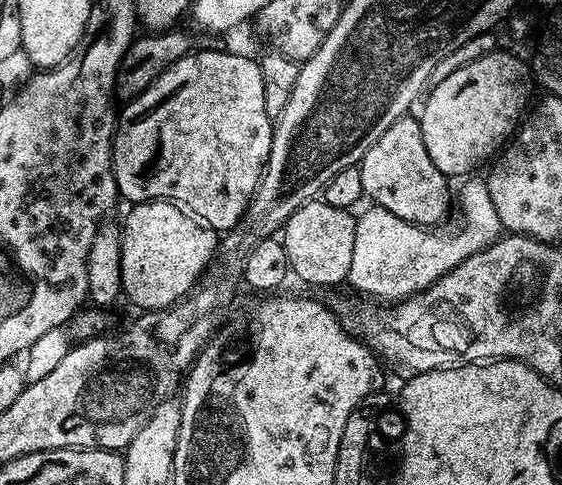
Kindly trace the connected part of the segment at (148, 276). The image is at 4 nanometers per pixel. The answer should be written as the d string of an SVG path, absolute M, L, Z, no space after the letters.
M169 200L140 202L129 207L122 232L122 289L143 311L164 310L181 302L197 287L214 258L219 231Z

